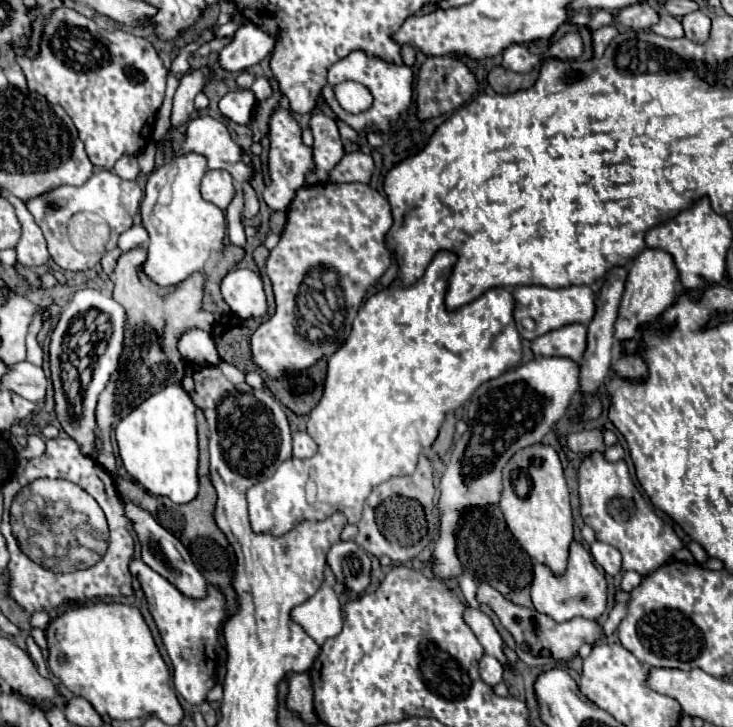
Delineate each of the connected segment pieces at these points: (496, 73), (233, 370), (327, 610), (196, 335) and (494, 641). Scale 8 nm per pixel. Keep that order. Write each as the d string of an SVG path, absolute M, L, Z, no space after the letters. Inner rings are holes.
M495 67L489 71L487 75L487 81L489 85L501 93L501 95L509 95L509 93L515 93L519 89L527 89L533 85L533 79L535 79L535 73L531 75L521 75L521 73L513 73L513 71L507 71L503 67Z
M221 361L219 365L221 365L219 369L223 371L223 375L225 375L229 381L233 381L233 383L243 383L243 381L245 381L245 375L243 375L243 373L241 373L237 367L233 367L231 363Z
M327 567L325 583L321 585L321 589L311 599L291 611L291 619L301 625L317 645L323 645L325 639L339 635L343 627L343 611L337 601L337 595L333 593L333 583L335 577Z
M203 329L183 331L179 335L177 349L187 361L195 361L195 363L201 363L201 365L217 365L219 363L215 343L213 343L211 335Z
M467 607L467 611L465 611L465 621L467 621L467 625L475 631L475 635L477 635L477 639L481 641L485 653L489 653L489 655L497 657L501 663L505 663L507 659L505 659L505 655L503 655L503 651L501 651L503 641L501 641L501 635L497 633L497 629L493 627L491 619L489 619L483 611Z

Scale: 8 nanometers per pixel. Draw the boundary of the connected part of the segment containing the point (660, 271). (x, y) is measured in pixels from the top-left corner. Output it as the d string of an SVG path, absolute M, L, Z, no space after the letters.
M643 249L629 265L629 275L625 283L625 293L621 299L619 319L615 323L615 341L621 343L625 339L637 337L637 327L655 321L675 299L675 289L679 283L679 273L675 259L661 249Z

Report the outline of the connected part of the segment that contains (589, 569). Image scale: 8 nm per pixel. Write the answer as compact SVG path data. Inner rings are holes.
M573 541L569 547L569 561L563 575L555 575L543 563L537 563L533 569L535 577L531 583L531 601L535 611L549 615L557 623L569 621L573 617L597 619L607 607L607 579L605 573L593 563L591 553L581 541Z

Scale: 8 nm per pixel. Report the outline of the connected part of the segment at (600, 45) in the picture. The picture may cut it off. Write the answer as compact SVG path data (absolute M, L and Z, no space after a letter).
M607 25L607 27L601 27L601 29L593 31L593 53L595 53L597 59L603 55L605 47L607 47L609 41L615 37L615 33L617 33L617 31L615 31L613 25Z

